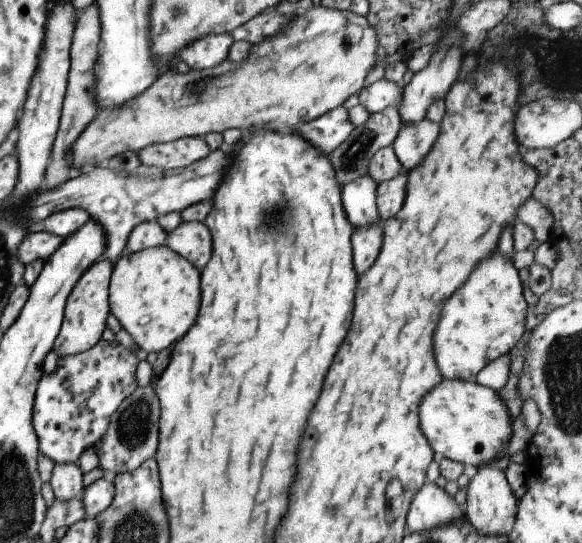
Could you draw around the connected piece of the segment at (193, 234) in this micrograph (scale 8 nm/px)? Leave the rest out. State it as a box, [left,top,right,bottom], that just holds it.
[166,221,212,270]

